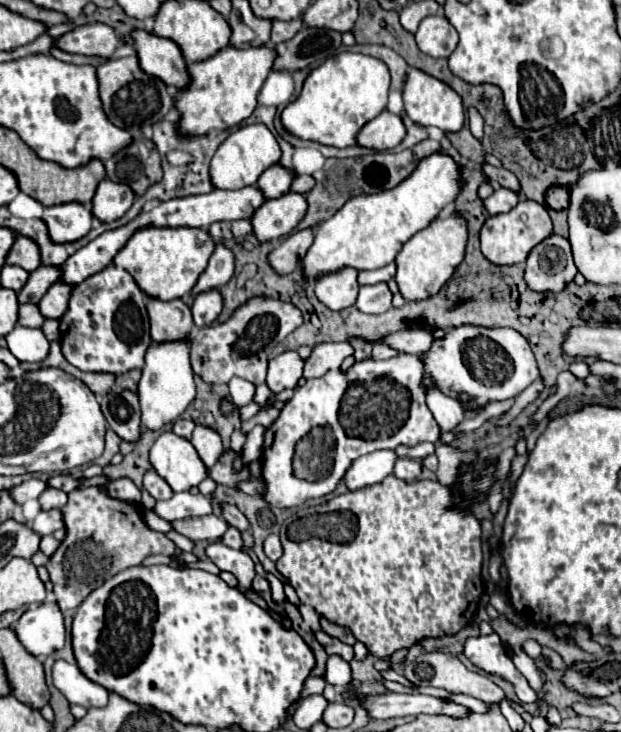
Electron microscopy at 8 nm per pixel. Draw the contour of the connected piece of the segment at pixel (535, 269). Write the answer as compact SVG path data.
M551 235L529 255L525 281L533 291L561 291L573 281L577 267L573 263L571 245L565 237Z

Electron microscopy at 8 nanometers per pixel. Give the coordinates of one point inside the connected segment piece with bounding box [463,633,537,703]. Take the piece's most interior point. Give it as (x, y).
(486, 652)

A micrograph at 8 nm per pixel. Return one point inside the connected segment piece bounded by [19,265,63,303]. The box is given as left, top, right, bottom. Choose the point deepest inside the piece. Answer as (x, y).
(40, 280)

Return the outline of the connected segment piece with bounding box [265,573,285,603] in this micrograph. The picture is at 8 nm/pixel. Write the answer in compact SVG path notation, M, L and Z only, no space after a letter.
M265 573L265 577L267 577L267 579L269 579L269 583L271 583L271 593L273 593L273 599L275 599L277 603L283 603L283 601L285 601L283 583L281 583L275 575L271 575L271 573Z

